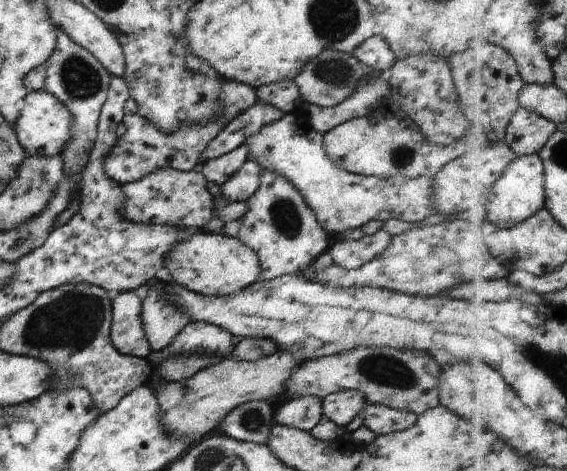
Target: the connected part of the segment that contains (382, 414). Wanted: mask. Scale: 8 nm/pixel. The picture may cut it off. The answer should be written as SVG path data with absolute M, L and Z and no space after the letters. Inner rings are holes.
M365 404L362 411L362 423L376 436L398 433L416 423L416 413L392 409L386 405Z

